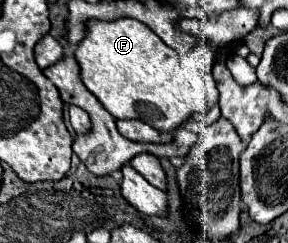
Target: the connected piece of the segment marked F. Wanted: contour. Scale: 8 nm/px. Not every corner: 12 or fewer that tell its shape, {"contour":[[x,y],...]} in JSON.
{"contour":[[87,21],[73,55],[115,119],[171,131],[219,100],[141,21]]}

